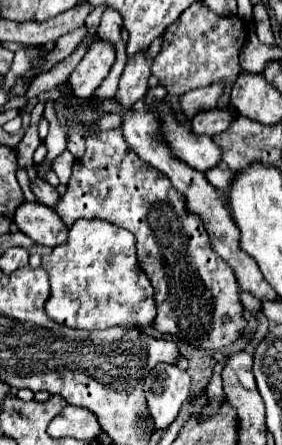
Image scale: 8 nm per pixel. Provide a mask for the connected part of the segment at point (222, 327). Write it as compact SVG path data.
M120 129L94 131L86 139L86 153L74 161L68 189L60 197L60 203L56 203L54 211L60 215L66 227L72 227L76 219L88 217L88 219L104 219L132 231L136 239L136 259L140 261L140 269L148 275L154 287L156 319L152 325L156 331L168 333L200 349L220 349L224 345L230 345L244 331L246 315L238 297L240 287L236 283L232 267L228 267L228 263L224 263L224 259L220 259L212 251L204 223L198 215L186 209L184 195L172 187L172 183L164 173L144 163L128 147Z

